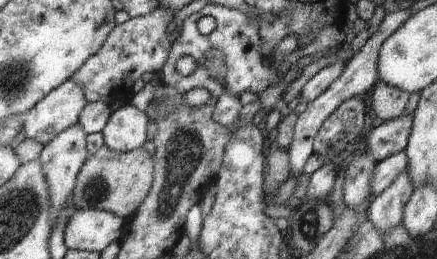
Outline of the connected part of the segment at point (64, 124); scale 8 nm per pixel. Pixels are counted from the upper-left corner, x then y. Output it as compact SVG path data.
M72 78L66 80L62 85L50 91L43 97L32 109L25 113L22 128L26 138L34 138L42 145L52 141L61 131L68 129L71 125L79 123L80 112L85 108L87 101L82 87L80 87Z

